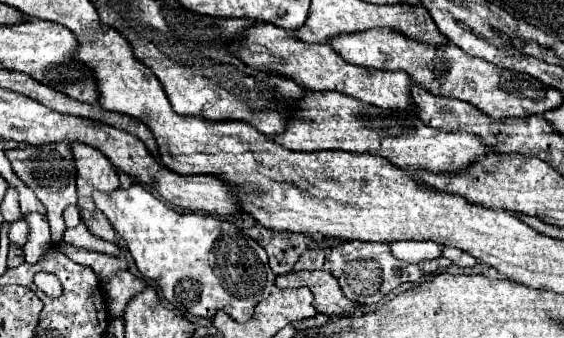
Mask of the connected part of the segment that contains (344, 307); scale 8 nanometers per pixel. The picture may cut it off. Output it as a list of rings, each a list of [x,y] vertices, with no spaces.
[[[298,271],[276,277],[276,287],[308,287],[314,295],[314,309],[324,315],[348,315],[358,303],[344,297],[338,281],[328,271]]]

